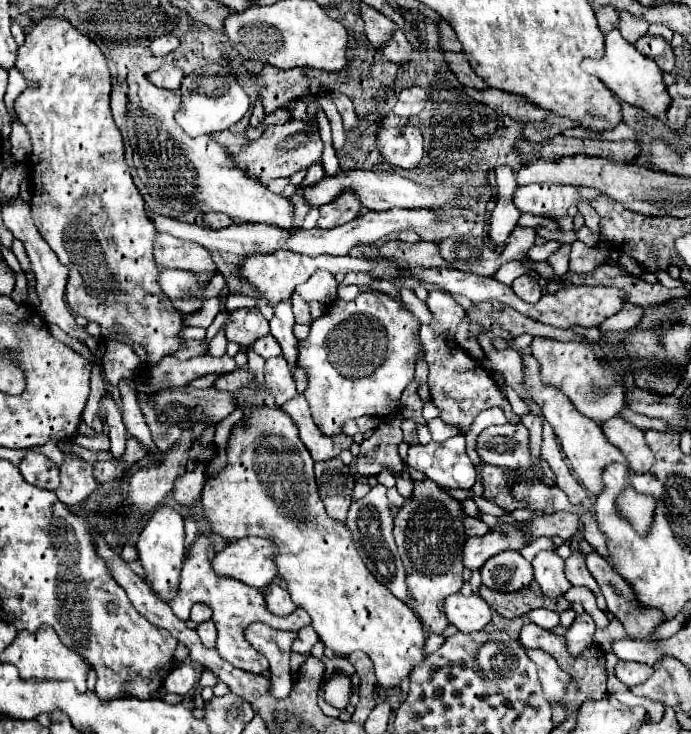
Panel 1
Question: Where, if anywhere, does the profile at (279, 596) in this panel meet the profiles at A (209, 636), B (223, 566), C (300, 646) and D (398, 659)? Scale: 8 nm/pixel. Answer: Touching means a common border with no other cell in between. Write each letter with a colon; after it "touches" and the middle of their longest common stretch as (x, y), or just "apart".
A: apart
B: touches (269, 584)
C: apart
D: touches (291, 597)

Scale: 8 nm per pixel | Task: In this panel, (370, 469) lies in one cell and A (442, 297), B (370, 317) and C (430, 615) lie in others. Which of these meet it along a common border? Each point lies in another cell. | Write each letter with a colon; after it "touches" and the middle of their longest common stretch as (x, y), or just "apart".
A: apart
B: touches (388, 416)
C: touches (412, 491)

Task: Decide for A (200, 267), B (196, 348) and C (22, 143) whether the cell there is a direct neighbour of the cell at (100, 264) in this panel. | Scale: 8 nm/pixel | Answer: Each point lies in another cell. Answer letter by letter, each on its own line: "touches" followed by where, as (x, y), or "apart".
A: touches (153, 253)
B: touches (178, 348)
C: touches (29, 138)

